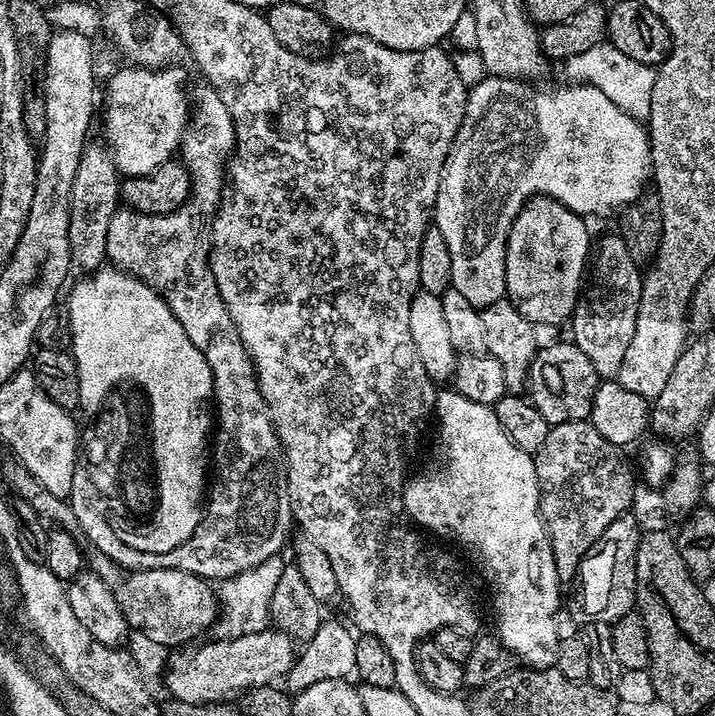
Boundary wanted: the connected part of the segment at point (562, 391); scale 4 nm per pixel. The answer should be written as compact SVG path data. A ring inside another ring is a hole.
M561 342L537 351L528 371L526 396L550 426L588 420L592 415L594 390L600 385L601 379L594 370L594 362L590 362L586 354L582 354L578 345Z

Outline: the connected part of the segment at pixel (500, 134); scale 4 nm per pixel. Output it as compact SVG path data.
M485 75L483 79L476 85L474 83L471 85L464 117L458 126L458 134L452 140L444 168L440 172L440 185L434 205L434 227L442 230L442 238L446 238L446 246L450 246L451 287L456 288L458 294L464 295L474 307L479 309L505 299L508 231L514 218L523 210L528 199L534 196L549 196L562 202L562 206L566 206L571 212L576 212L585 218L604 216L607 212L616 214L638 199L641 192L645 191L647 184L644 183L649 183L652 174L652 147L648 141L647 127L630 114L626 114L626 110L614 106L614 102L610 102L610 98L606 98L606 94L602 94L602 90L598 90L593 84L576 82L568 86L572 88L556 88L551 92L548 88L536 88L540 86L535 83L526 80L512 80L509 76Z

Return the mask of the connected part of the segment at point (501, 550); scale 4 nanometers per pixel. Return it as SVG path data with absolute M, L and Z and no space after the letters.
M440 390L436 393L434 420L440 423L436 428L436 445L433 446L432 457L425 462L424 469L421 472L413 471L407 477L404 485L404 511L413 525L419 526L429 533L432 531L437 532L440 536L453 536L466 551L473 552L476 555L476 560L480 563L480 572L484 575L485 582L492 587L492 612L496 615L495 635L500 643L512 653L513 657L520 659L521 656L526 663L532 664L528 666L536 670L553 667L556 663L556 650L560 647L562 639L561 633L556 633L556 611L560 608L560 587L562 587L562 581L558 574L556 559L554 558L552 540L548 536L544 519L540 517L540 487L538 486L538 474L536 473L536 461L533 453L526 450L518 450L518 446L514 446L514 442L510 442L506 430L502 430L502 422L498 422L496 409L493 405L483 404L482 402L470 402L470 398L466 398L460 392L455 390L447 391Z

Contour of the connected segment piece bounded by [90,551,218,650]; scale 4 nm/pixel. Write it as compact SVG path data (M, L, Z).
M93 551L91 571L106 582L118 598L118 606L126 618L129 629L141 632L152 644L161 644L167 650L184 646L199 632L213 627L218 619L218 596L213 585L202 576L181 568L147 568L127 572L119 568L106 554Z

